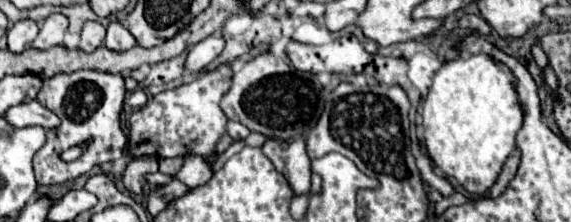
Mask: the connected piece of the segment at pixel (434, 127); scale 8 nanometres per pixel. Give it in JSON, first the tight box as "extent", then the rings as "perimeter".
{"extent":[421,53,523,195],"perimeter":[[[485,53],[441,65],[423,101],[421,117],[429,157],[471,195],[485,195],[495,183],[505,159],[515,149],[515,135],[523,125],[511,71]]]}

